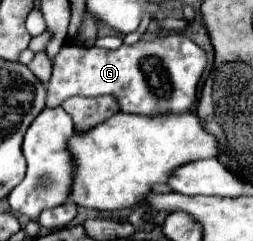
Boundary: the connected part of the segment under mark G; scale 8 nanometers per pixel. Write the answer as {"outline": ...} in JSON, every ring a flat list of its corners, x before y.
{"outline":[[167,33,151,41,121,45,117,51,63,45,53,59,53,75,47,83,47,107,59,107,73,95,115,95,121,111,127,113,183,113,193,109,197,101,197,83,205,65,205,51,183,33]]}

